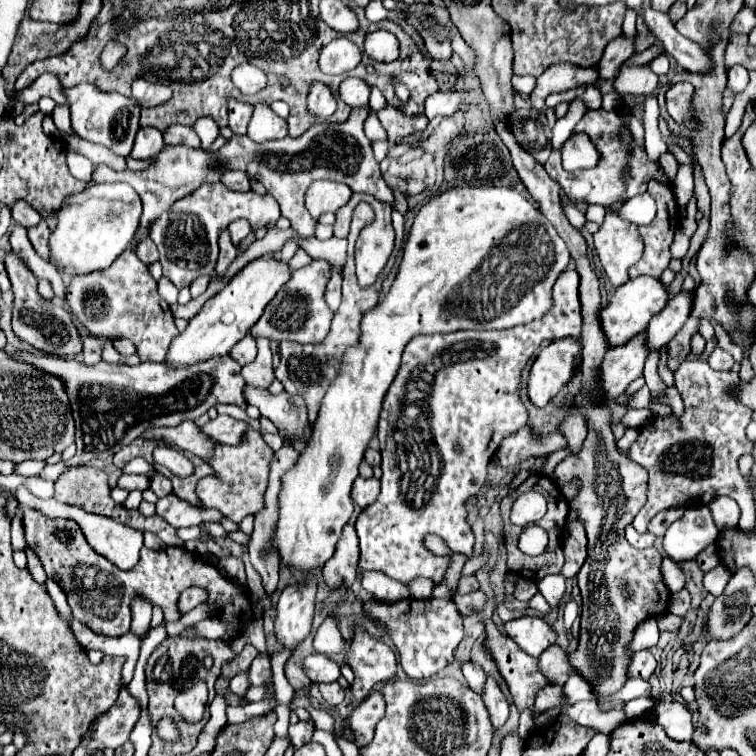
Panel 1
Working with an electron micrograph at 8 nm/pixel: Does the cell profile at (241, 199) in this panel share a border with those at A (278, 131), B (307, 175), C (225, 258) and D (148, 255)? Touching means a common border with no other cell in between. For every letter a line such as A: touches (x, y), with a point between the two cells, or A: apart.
A: apart
B: touches (176, 200)
C: touches (218, 246)
D: touches (155, 246)

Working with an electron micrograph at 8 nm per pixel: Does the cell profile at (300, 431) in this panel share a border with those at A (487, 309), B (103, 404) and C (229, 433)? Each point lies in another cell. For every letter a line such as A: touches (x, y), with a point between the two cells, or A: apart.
A: touches (308, 436)
B: touches (243, 395)
C: apart

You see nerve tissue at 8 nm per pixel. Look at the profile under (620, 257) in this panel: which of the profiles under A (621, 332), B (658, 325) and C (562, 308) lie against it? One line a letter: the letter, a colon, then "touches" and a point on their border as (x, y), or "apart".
A: touches (621, 284)
B: apart
C: apart

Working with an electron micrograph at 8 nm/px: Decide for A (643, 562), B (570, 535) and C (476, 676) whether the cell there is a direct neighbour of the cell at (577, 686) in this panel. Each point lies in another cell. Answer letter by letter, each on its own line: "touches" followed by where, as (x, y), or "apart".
A: touches (586, 679)
B: apart
C: apart

